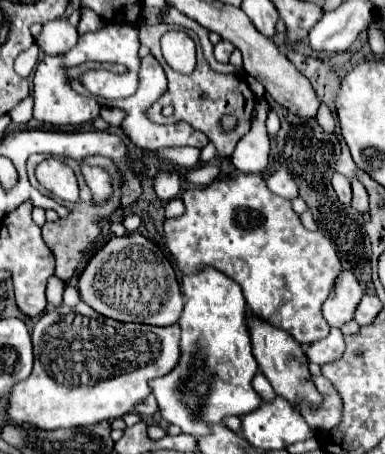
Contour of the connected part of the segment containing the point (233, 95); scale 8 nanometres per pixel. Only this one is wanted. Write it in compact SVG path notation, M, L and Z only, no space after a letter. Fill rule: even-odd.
M156 24L156 26L140 26L140 42L144 46L150 48L150 52L156 56L156 60L162 64L166 76L168 76L168 90L150 106L150 110L146 111L146 116L157 124L174 124L174 122L188 122L194 130L202 132L208 136L210 144L216 146L216 160L228 160L238 144L238 140L250 130L250 118L252 118L252 110L254 110L254 104L256 104L256 96L252 94L252 90L248 88L248 84L236 76L236 74L218 74L214 72L204 56L202 56L202 48L198 46L198 40L194 38L196 42L196 48L198 48L198 62L196 62L196 68L192 74L180 74L176 70L172 70L166 60L162 58L162 52L160 52L160 38L164 32L168 30L182 30L174 24ZM164 106L174 106L174 114L172 116L164 116L162 114L162 108ZM224 114L234 114L238 118L238 126L234 132L226 134L220 130L218 126L218 120L224 116Z

